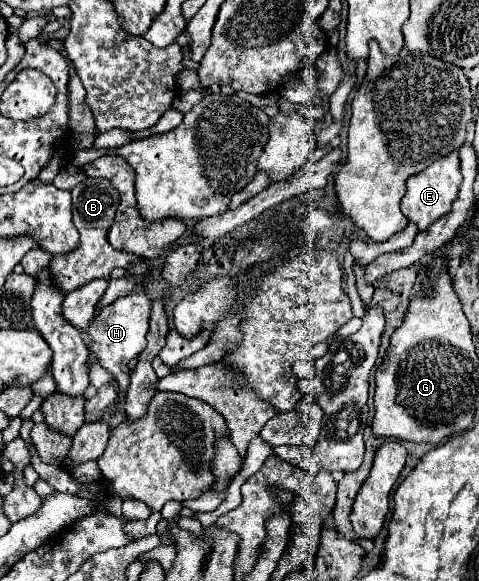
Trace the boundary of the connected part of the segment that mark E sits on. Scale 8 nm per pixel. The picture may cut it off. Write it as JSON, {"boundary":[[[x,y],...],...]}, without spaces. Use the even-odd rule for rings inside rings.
{"boundary":[[[449,153],[445,159],[437,159],[433,165],[429,165],[421,173],[407,179],[407,193],[401,199],[403,215],[409,221],[413,221],[419,227],[419,231],[425,231],[429,225],[433,225],[435,221],[439,221],[451,211],[453,201],[459,195],[461,181],[463,181],[463,175],[461,175],[457,153]]]}

